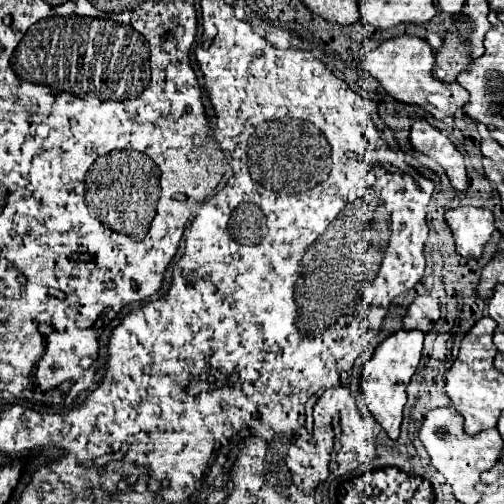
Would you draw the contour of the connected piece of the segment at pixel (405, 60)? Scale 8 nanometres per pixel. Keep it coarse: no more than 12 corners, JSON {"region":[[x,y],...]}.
{"region":[[412,35],[386,39],[366,69],[394,99],[446,119],[462,85],[432,77],[434,51]]}

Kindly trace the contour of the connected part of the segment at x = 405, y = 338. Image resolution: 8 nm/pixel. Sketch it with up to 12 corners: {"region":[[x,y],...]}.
{"region":[[400,329],[376,347],[360,377],[370,413],[400,435],[406,385],[422,331]]}

